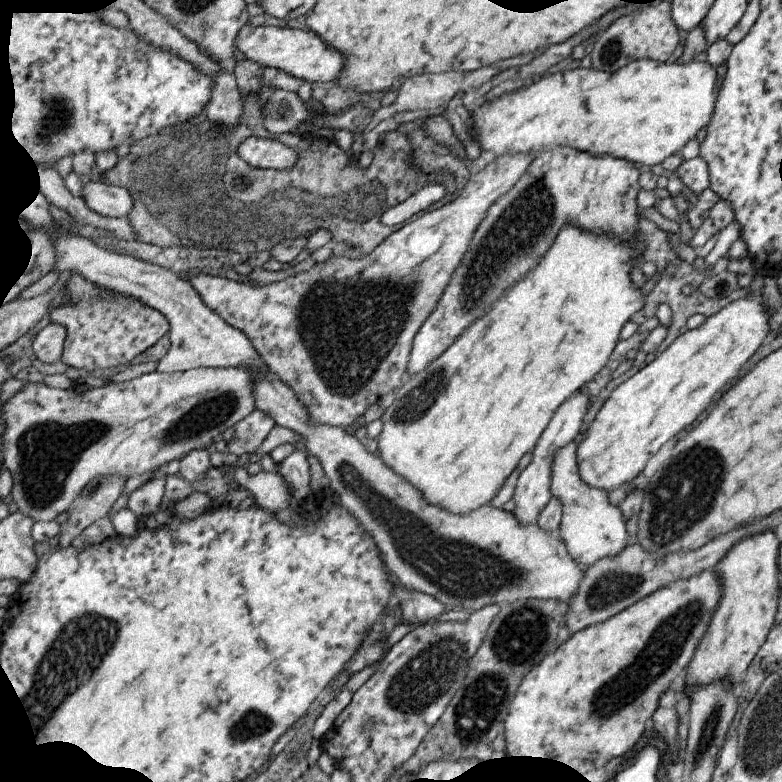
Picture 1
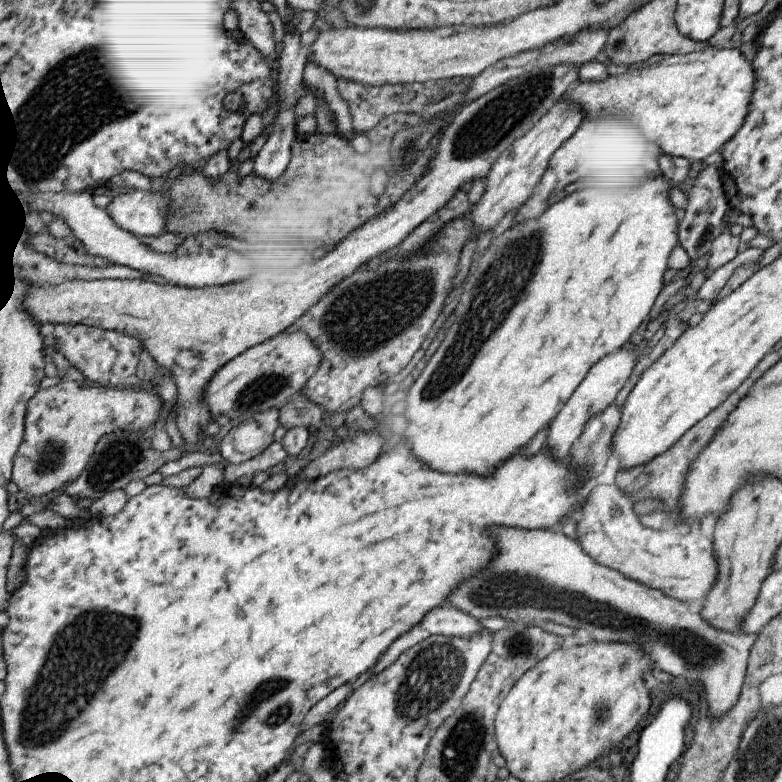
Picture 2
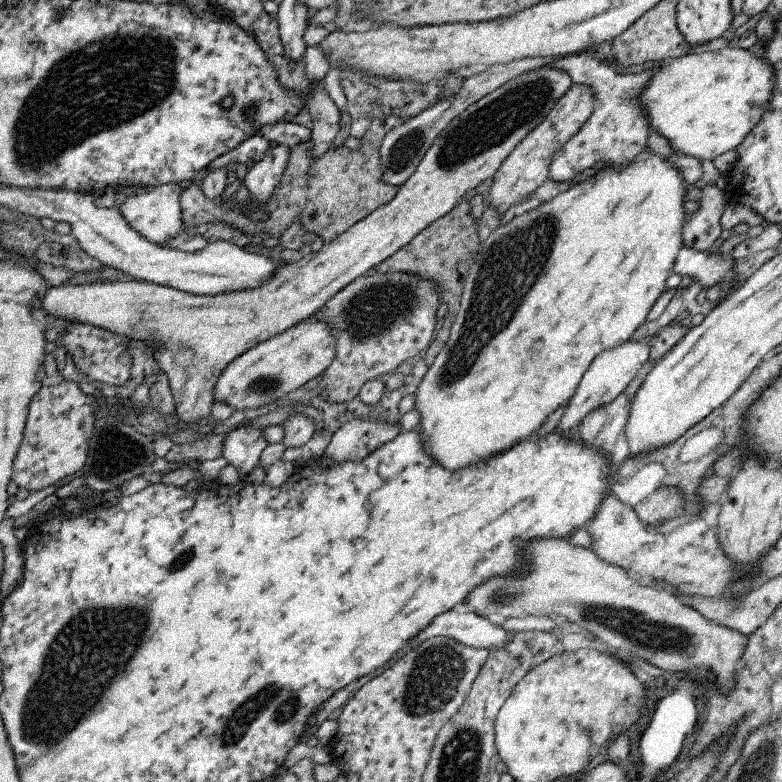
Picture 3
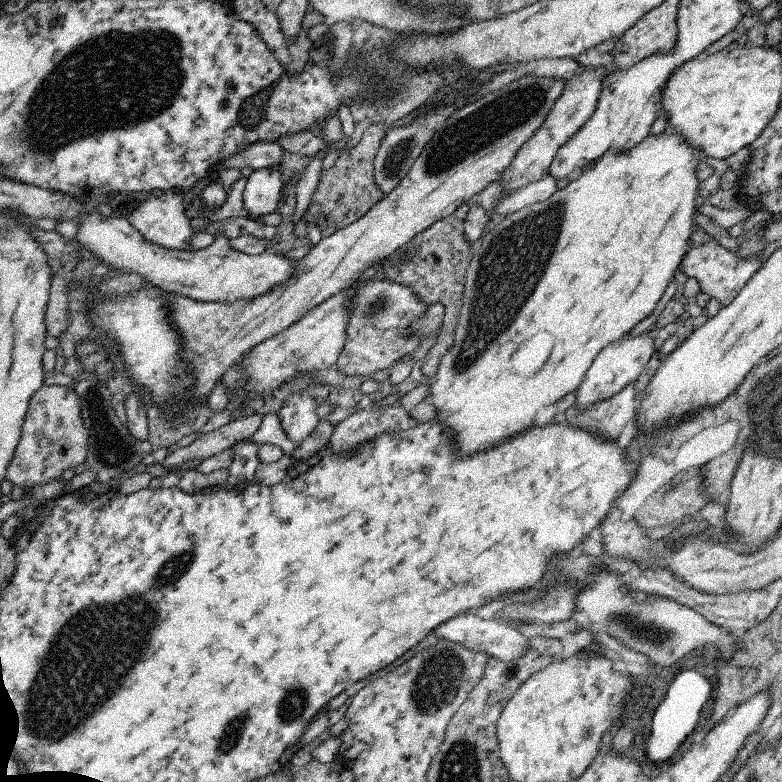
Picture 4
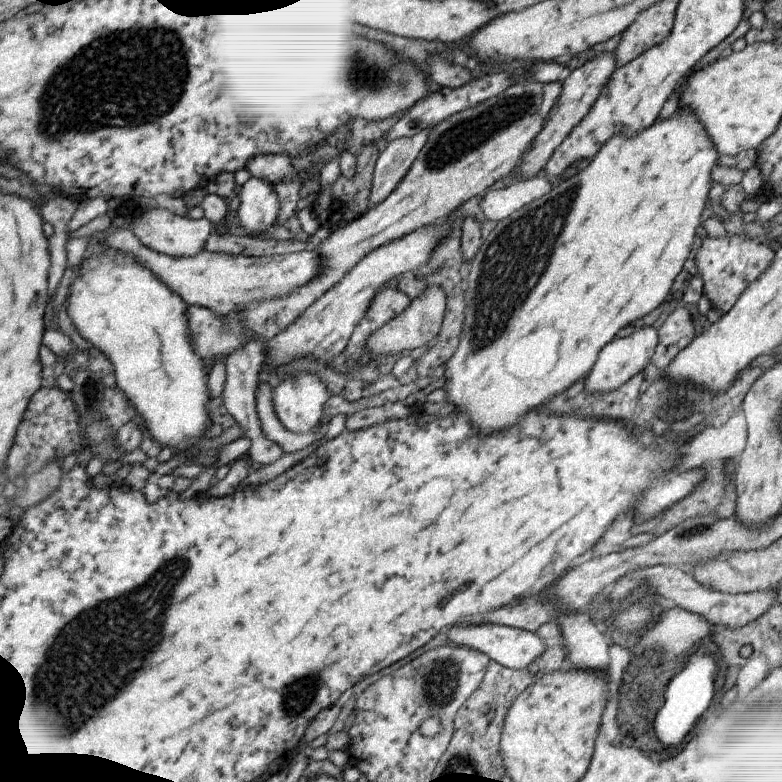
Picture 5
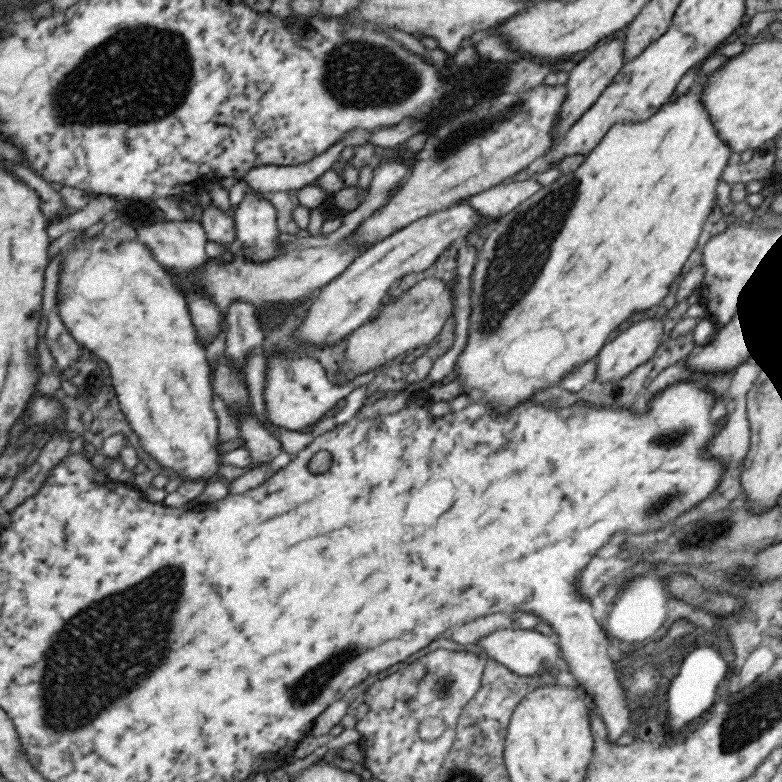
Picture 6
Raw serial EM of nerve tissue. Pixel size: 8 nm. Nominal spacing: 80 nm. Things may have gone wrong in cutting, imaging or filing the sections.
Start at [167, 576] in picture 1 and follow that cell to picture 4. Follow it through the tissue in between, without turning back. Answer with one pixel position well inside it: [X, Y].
[159, 651]

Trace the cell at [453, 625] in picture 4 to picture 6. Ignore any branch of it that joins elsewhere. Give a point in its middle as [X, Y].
[525, 652]

